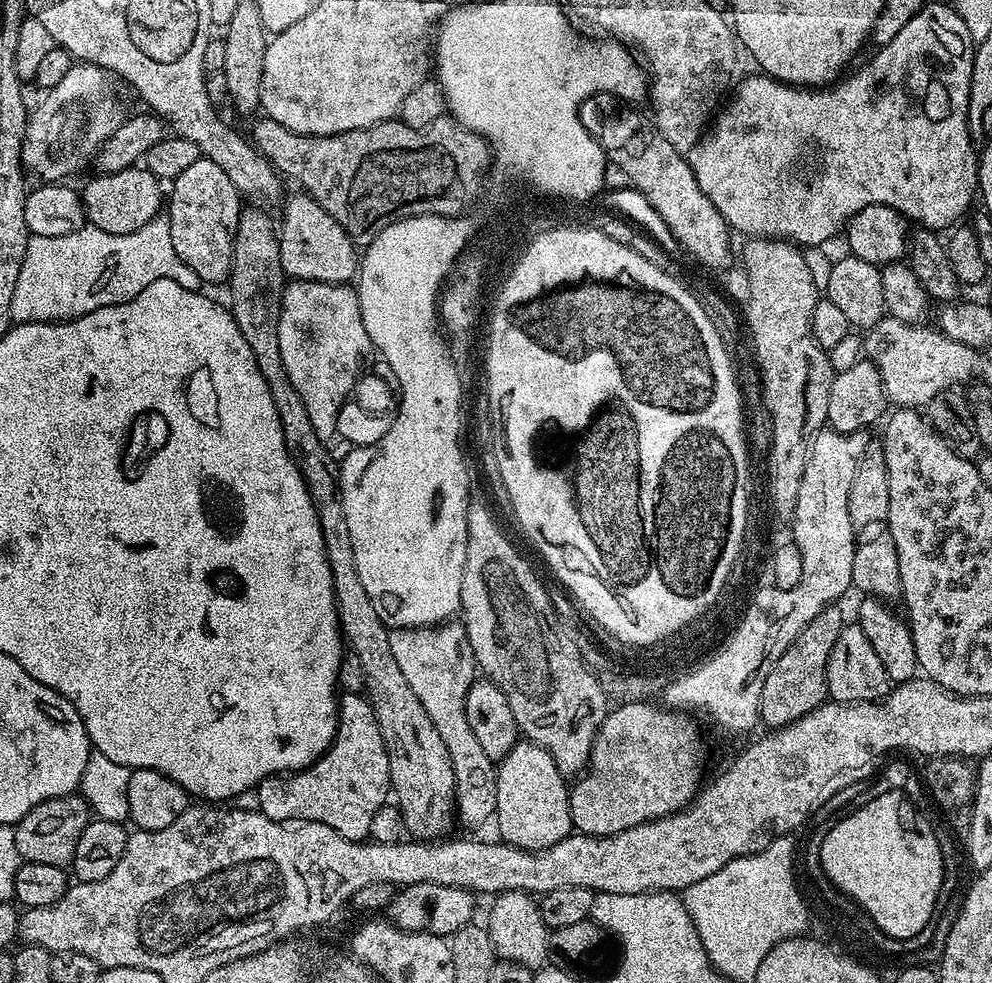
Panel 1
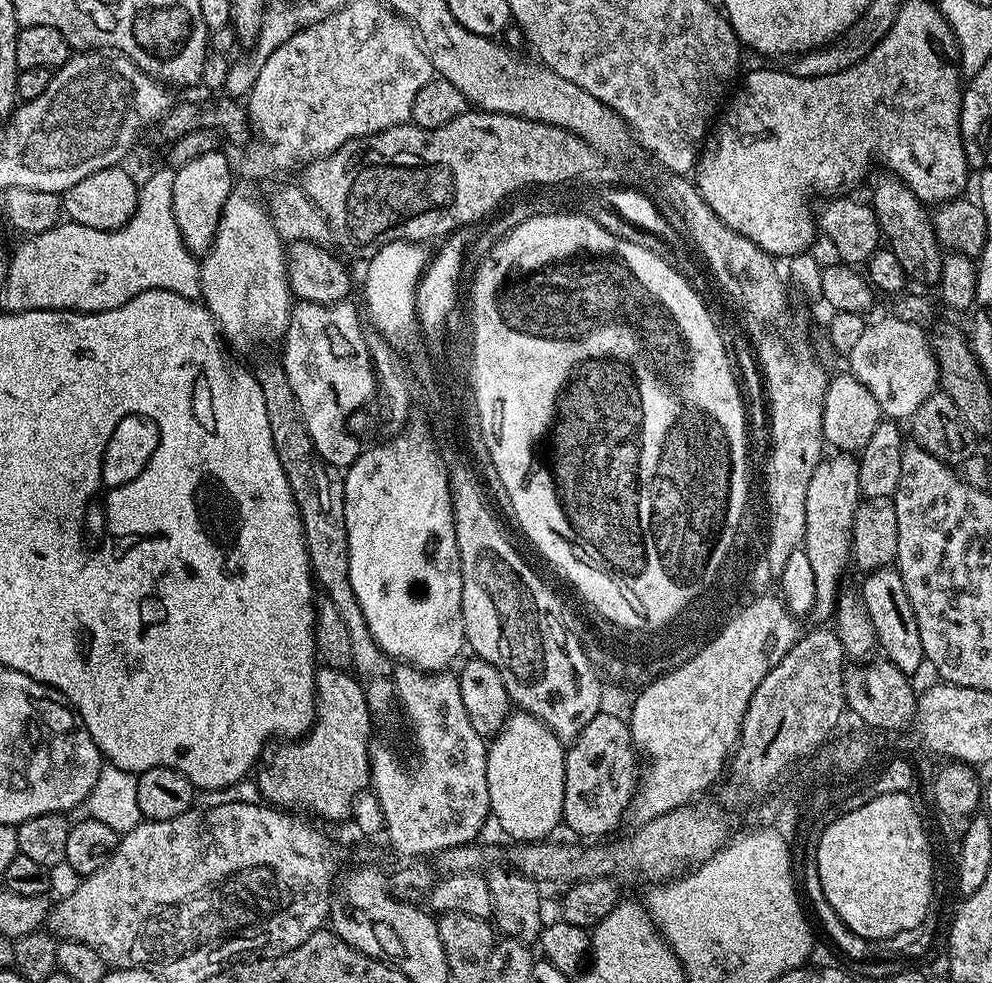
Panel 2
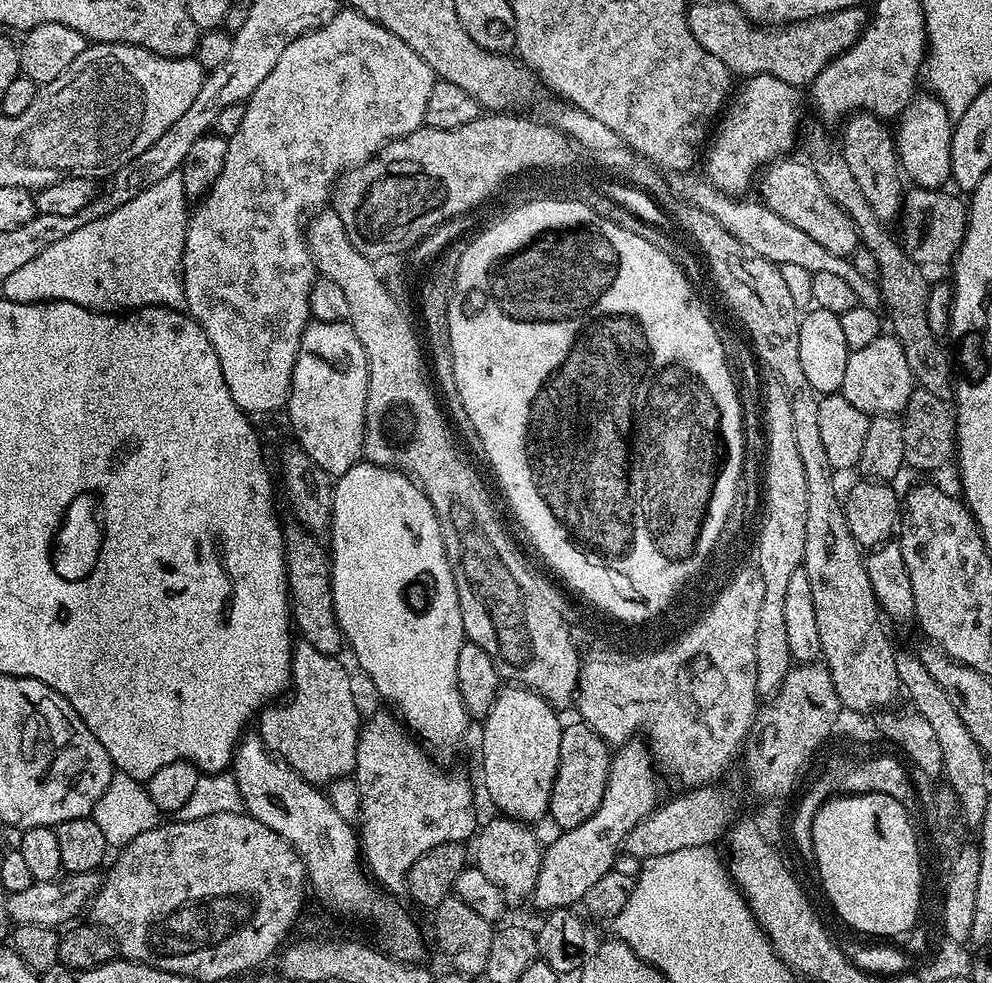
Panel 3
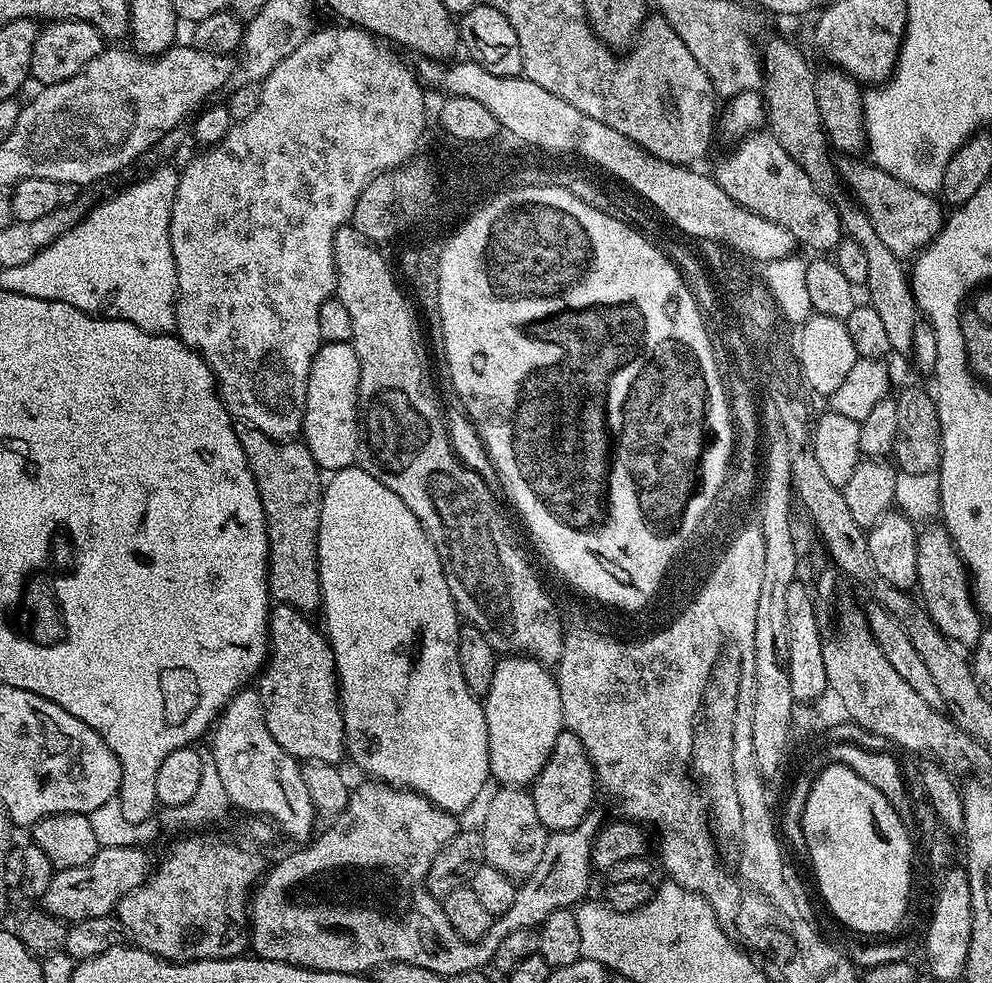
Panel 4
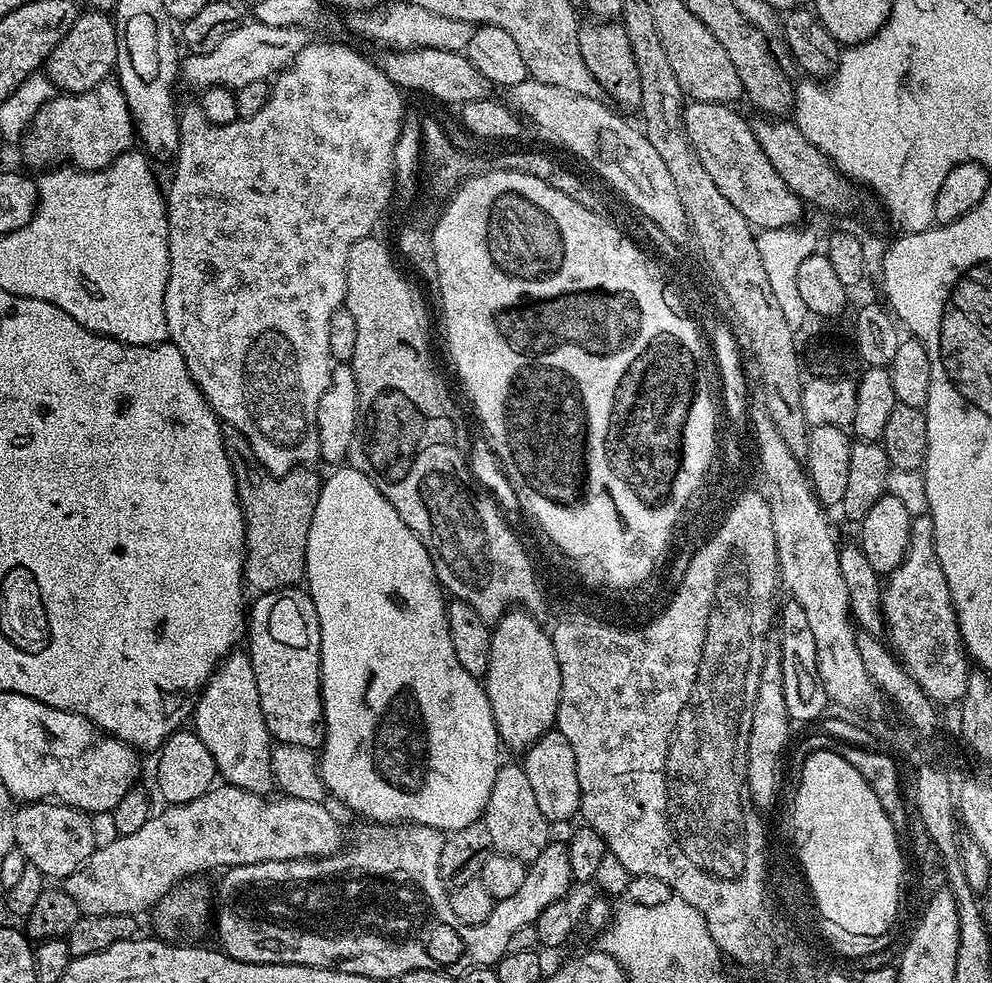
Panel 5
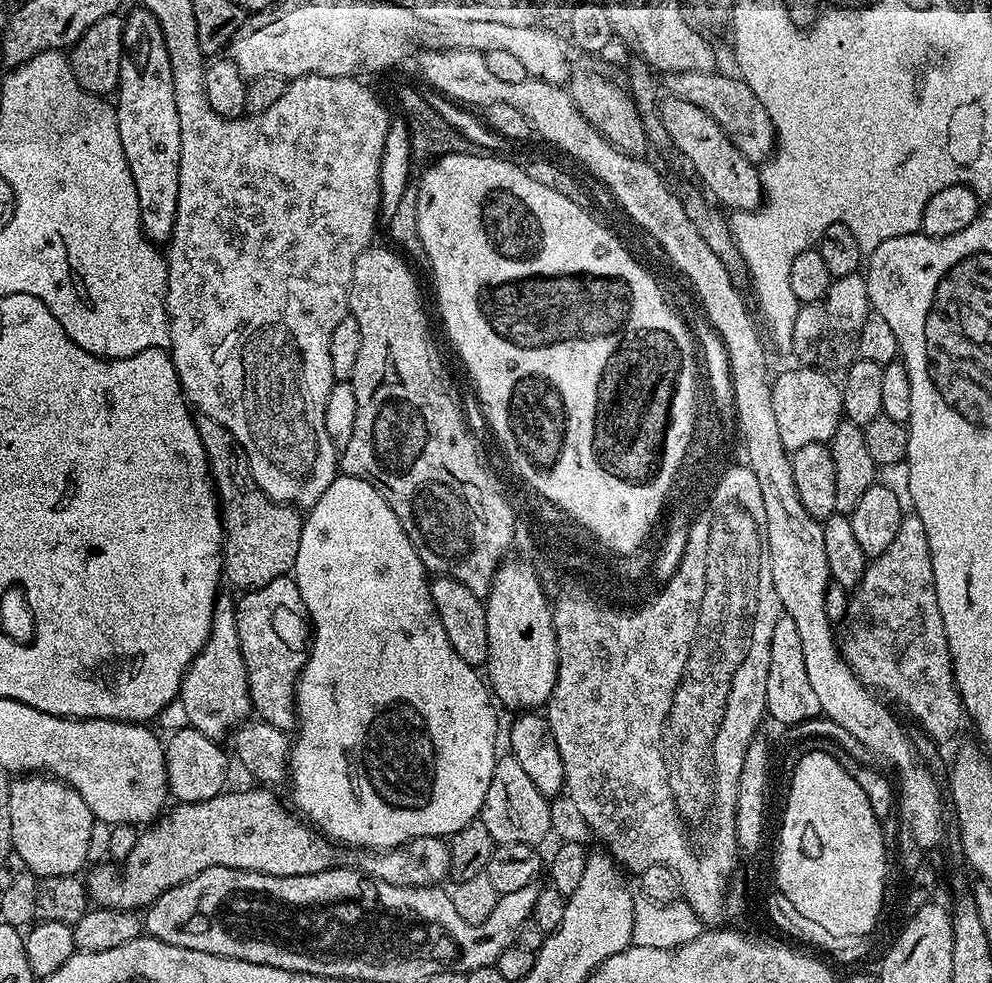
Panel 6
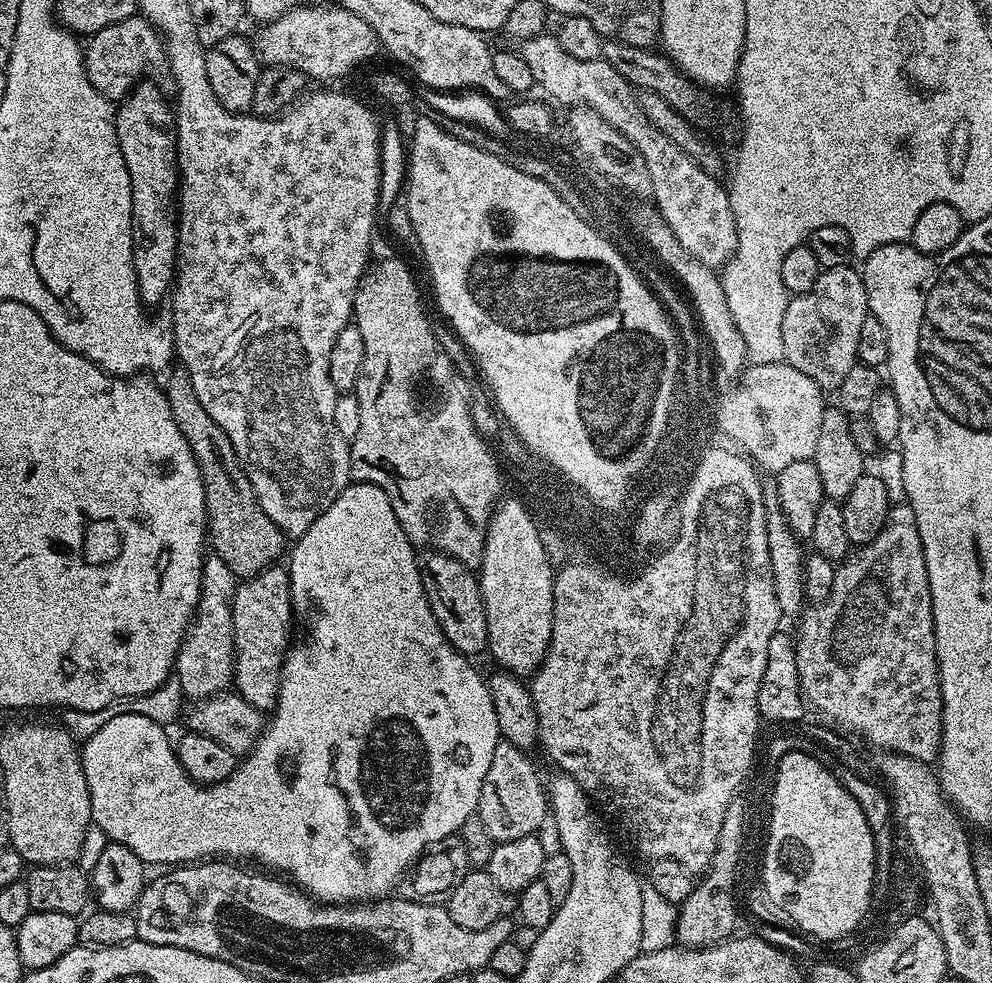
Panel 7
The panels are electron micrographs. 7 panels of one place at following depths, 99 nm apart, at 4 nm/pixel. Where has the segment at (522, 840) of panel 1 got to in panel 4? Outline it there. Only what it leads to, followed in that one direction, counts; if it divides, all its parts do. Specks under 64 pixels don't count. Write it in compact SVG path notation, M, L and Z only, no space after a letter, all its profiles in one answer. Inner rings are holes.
M508 654L497 659L494 682L483 697L488 735L488 767L491 779L500 786L528 786L546 766L558 734L565 731L562 698L555 675L539 660Z

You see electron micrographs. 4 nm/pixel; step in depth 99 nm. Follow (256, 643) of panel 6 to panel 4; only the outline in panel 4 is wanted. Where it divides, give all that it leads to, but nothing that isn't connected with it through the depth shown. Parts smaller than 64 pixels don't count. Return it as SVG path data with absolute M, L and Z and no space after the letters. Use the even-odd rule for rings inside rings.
M276 604L271 609L268 618L270 651L258 677L258 691L266 710L266 730L270 730L270 734L274 734L274 742L278 742L286 754L295 756L297 761L339 765L340 759L345 759L346 749L336 663L327 635L308 620L311 619L305 613L285 604Z

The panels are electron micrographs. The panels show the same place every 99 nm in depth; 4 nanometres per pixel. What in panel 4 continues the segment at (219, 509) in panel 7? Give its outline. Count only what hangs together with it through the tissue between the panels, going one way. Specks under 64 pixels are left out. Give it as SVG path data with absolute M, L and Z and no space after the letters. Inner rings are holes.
M240 422L235 425L238 442L248 459L248 468L254 474L258 486L258 498L262 498L262 510L266 514L268 531L268 594L276 604L297 608L305 614L319 613L322 608L320 589L320 563L318 562L318 530L324 501L325 485L320 484L321 469L317 468L308 447L299 439L283 442L271 440L262 430Z

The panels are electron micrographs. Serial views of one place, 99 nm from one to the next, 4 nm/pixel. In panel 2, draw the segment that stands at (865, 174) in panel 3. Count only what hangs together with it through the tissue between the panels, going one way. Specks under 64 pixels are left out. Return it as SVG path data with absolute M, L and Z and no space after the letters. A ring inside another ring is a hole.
M887 170L881 173L881 176L872 180L870 197L872 209L880 223L881 237L886 241L887 247L891 248L894 258L902 262L902 270L909 281L939 285L945 253L936 238L929 209L897 176Z

